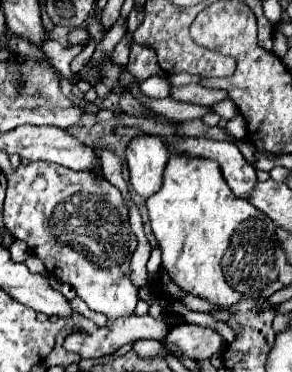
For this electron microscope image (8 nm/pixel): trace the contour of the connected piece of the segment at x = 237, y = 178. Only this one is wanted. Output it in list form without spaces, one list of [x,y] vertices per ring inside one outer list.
[[[182,137],[176,143],[168,143],[170,153],[180,153],[188,157],[214,159],[220,165],[222,177],[234,195],[248,199],[248,193],[256,187],[256,169],[248,165],[238,147],[232,141],[212,141],[206,137]]]

